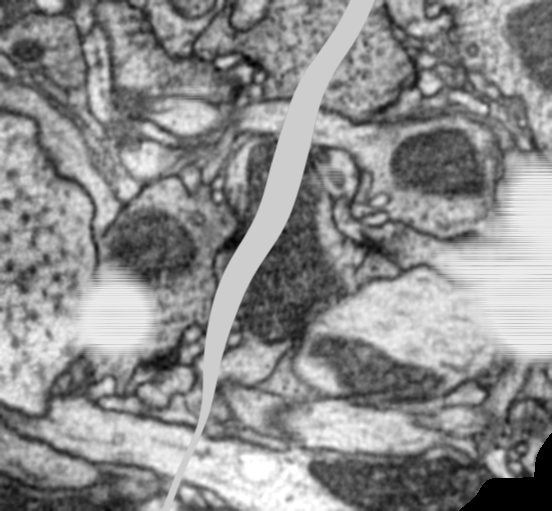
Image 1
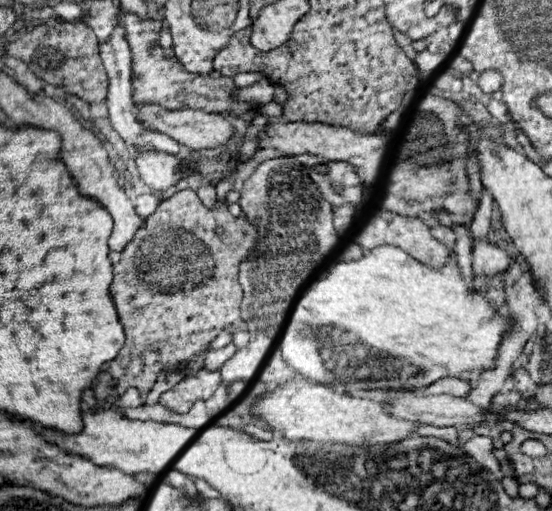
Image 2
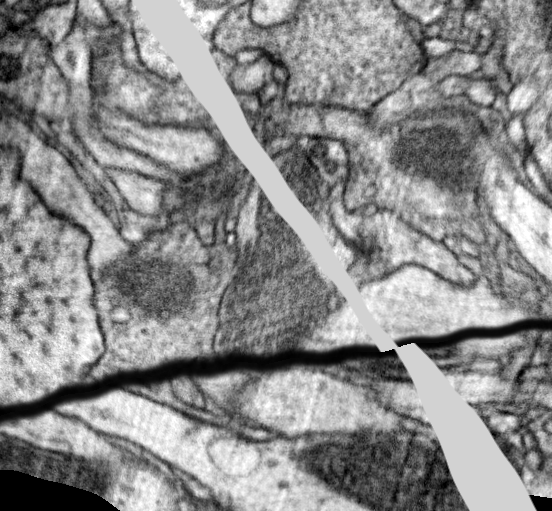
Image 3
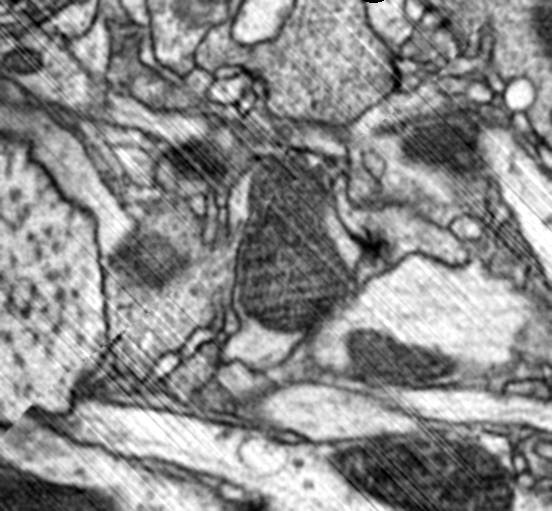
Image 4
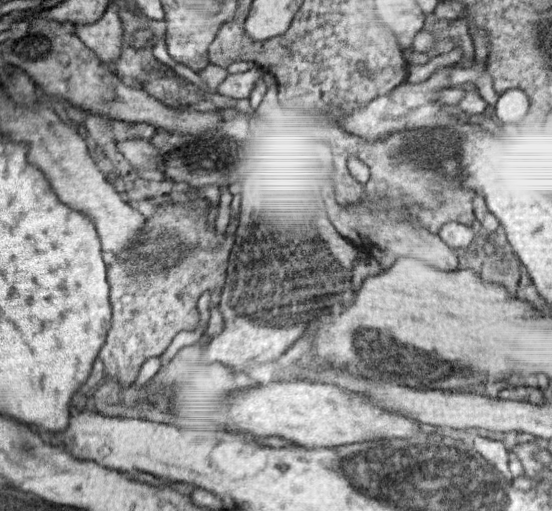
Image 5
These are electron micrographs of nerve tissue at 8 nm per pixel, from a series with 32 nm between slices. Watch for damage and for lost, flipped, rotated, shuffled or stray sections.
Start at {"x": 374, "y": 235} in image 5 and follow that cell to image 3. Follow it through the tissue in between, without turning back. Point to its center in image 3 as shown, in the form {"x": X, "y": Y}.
{"x": 386, "y": 237}

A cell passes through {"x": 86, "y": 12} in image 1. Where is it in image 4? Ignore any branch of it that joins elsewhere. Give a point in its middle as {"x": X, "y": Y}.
{"x": 74, "y": 21}

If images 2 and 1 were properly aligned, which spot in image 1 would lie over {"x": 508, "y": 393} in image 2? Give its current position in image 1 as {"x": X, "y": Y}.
{"x": 526, "y": 399}

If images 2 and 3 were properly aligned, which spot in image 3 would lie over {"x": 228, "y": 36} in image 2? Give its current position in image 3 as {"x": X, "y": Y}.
{"x": 227, "y": 12}

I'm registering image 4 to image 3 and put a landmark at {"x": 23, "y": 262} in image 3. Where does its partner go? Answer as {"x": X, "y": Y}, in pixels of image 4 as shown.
{"x": 35, "y": 249}

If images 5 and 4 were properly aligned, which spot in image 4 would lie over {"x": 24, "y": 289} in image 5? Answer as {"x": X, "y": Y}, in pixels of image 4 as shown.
{"x": 22, "y": 300}

